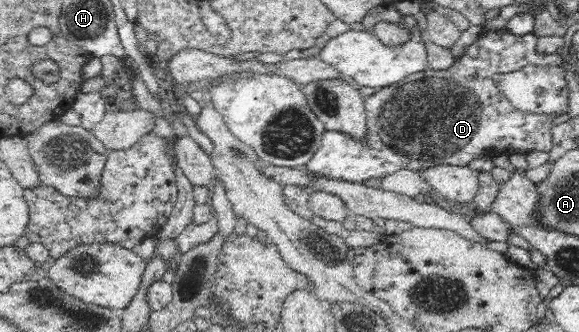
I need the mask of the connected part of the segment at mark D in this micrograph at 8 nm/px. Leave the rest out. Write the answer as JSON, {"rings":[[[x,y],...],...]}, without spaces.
{"rings":[[[483,28],[477,40],[466,46],[463,54],[451,67],[443,70],[426,68],[365,96],[367,132],[360,139],[355,139],[353,135],[341,131],[326,130],[320,148],[313,159],[307,162],[305,170],[317,176],[361,183],[363,180],[378,181],[403,168],[419,173],[433,166],[468,166],[472,160],[485,156],[511,158],[515,154],[526,156],[532,151],[550,153],[553,149],[551,128],[554,126],[553,120],[558,118],[559,114],[544,116],[519,111],[495,88],[495,79],[499,74],[517,72],[527,66],[562,66],[561,52],[541,53],[537,51],[537,42],[539,35],[535,33],[519,35],[507,30],[485,31]]]}

